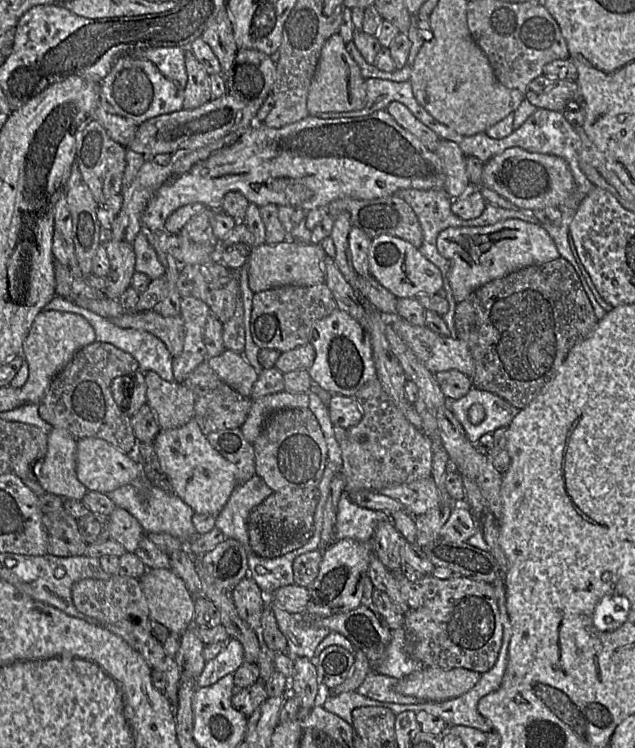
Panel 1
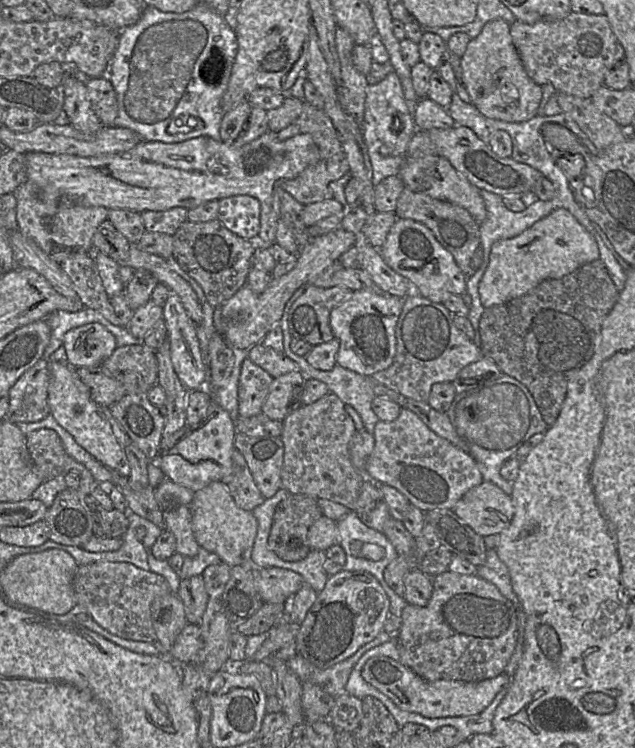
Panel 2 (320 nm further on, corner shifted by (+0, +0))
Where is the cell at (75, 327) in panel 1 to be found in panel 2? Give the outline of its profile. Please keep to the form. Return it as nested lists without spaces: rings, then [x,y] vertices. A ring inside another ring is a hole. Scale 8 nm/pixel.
[[[98,323],[69,330],[62,344],[65,362],[75,369],[100,365],[117,347],[112,333]]]

